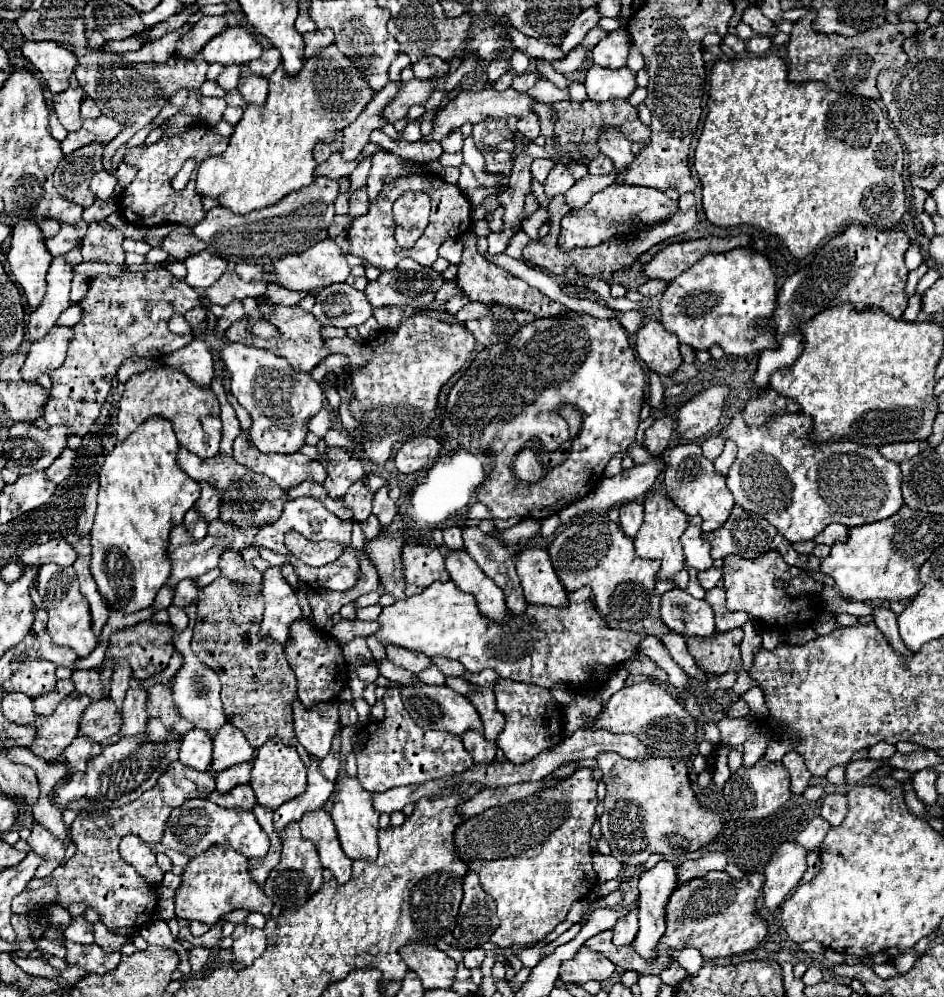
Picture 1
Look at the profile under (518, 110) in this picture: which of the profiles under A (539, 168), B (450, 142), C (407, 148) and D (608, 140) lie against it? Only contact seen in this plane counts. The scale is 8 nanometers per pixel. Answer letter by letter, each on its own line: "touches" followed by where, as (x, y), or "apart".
A: apart
B: touches (449, 132)
C: touches (430, 141)
D: apart

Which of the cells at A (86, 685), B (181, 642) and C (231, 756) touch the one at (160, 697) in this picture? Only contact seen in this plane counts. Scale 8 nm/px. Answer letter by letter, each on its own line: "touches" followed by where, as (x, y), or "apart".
A: apart
B: touches (176, 709)
C: apart

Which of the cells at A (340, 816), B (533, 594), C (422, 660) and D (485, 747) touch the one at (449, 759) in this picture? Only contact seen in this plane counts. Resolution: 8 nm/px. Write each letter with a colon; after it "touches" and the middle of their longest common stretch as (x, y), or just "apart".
A: touches (362, 786)
B: apart
C: apart
D: touches (467, 750)

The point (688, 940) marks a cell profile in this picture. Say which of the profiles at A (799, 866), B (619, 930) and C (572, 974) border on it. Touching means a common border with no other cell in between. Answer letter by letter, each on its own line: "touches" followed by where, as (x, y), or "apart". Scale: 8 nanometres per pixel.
A: touches (763, 882)
B: touches (618, 945)
C: touches (600, 953)

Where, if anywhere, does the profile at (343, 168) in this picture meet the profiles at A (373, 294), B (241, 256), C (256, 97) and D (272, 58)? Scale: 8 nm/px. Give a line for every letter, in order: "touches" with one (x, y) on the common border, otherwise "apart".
A: apart
B: touches (329, 176)
C: apart
D: apart

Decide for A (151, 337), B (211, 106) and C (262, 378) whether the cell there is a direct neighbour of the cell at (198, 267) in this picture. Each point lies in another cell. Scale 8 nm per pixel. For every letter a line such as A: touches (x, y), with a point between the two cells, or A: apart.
A: touches (189, 285)
B: apart
C: apart

